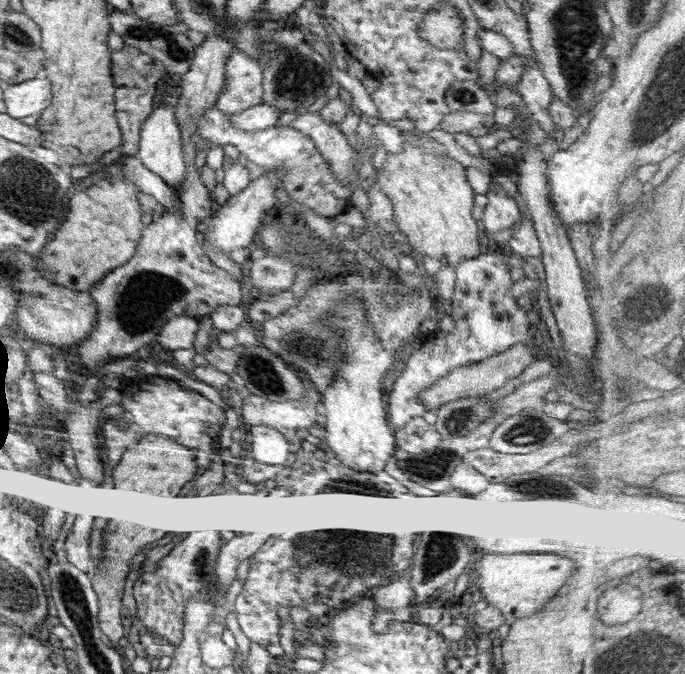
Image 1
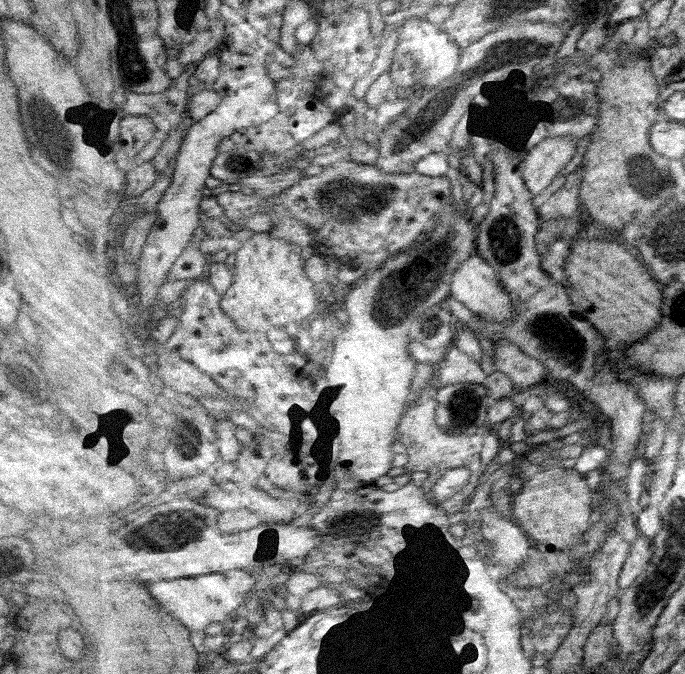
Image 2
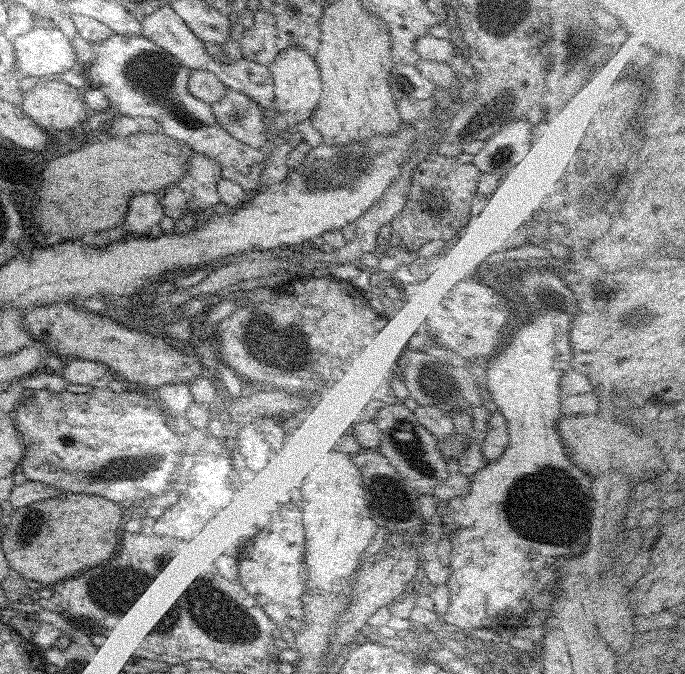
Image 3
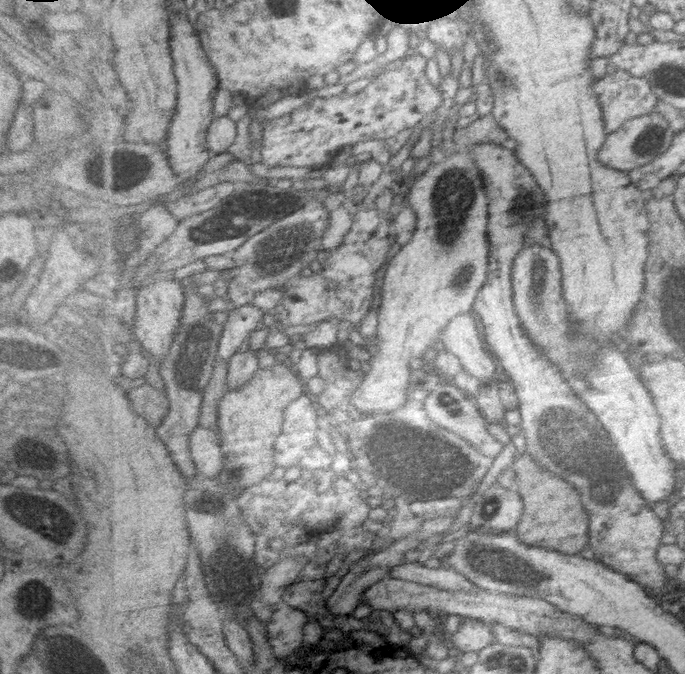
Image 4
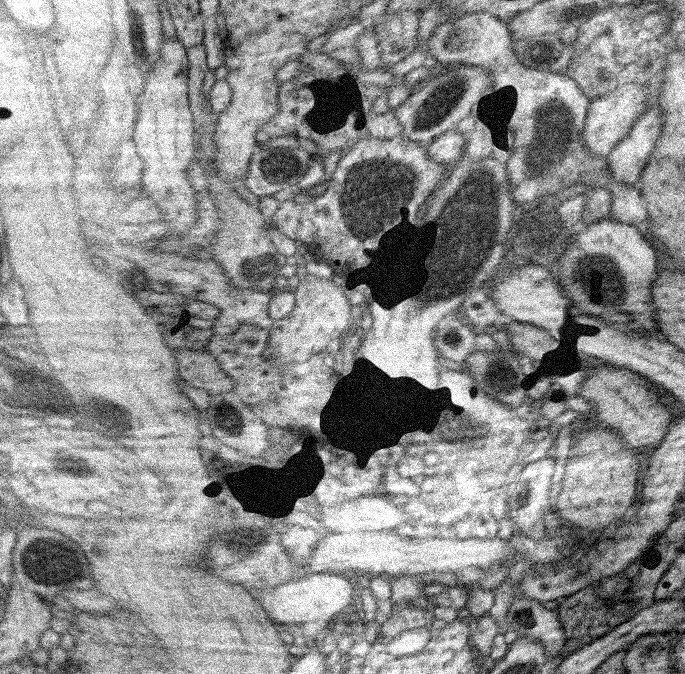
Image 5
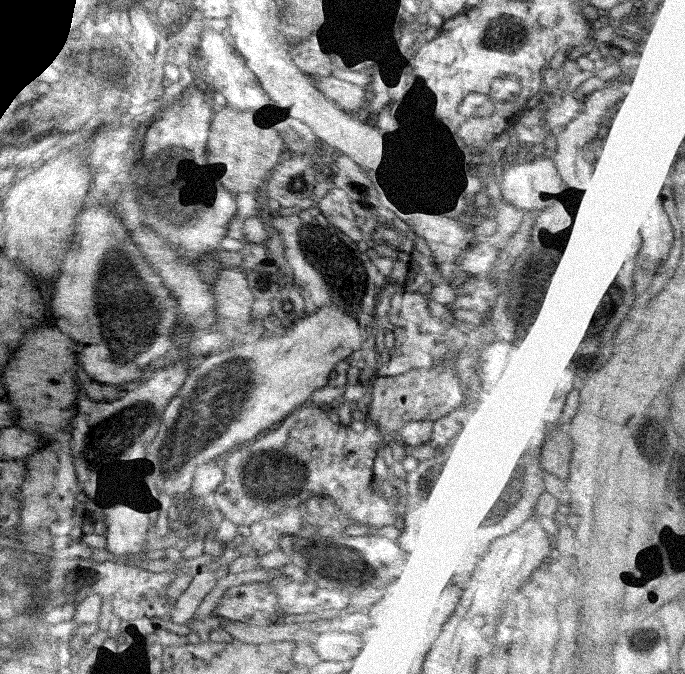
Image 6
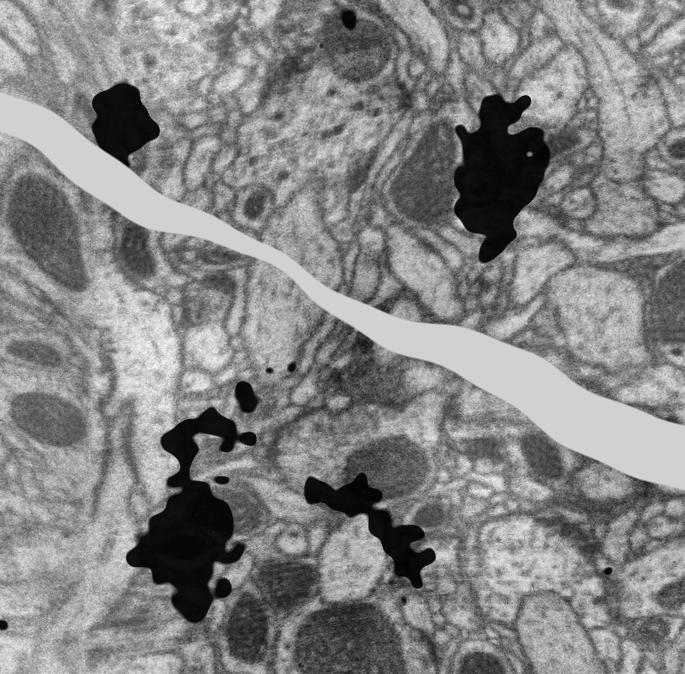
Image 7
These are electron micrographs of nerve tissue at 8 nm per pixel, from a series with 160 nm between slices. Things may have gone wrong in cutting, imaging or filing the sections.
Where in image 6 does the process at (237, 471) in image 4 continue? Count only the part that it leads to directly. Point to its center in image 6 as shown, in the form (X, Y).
(423, 392)

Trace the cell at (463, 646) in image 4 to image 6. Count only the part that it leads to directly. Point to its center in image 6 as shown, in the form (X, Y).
(350, 96)

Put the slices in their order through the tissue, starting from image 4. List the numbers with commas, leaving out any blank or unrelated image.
4, 6, 5, 2, 1, 7, 3

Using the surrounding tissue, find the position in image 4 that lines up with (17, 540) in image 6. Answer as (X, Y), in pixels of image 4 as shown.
(563, 75)

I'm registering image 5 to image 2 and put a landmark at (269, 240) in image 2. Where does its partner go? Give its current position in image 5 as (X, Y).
(320, 258)

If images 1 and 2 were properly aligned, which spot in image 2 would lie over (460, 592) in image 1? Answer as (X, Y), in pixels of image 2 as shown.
(237, 610)

